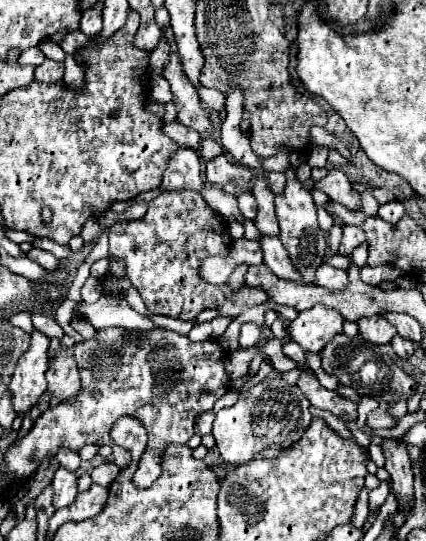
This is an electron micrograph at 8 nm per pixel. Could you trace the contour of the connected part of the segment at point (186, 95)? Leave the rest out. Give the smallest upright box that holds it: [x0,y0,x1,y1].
[163,28,213,136]

